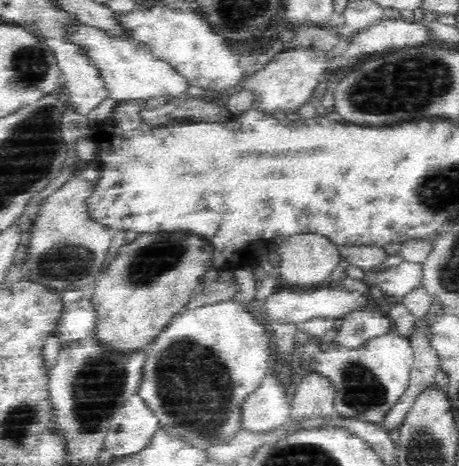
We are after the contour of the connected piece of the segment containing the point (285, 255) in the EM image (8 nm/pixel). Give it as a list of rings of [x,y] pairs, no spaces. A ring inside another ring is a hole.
[[[307,232],[287,236],[278,249],[281,256],[280,281],[297,289],[312,289],[330,281],[331,275],[341,261],[337,244],[322,233]]]

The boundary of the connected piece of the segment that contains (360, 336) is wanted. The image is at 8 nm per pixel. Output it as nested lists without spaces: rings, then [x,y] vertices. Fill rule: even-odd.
[[[370,308],[345,316],[334,341],[344,347],[357,347],[367,340],[390,333],[390,330],[394,331],[392,319]]]

